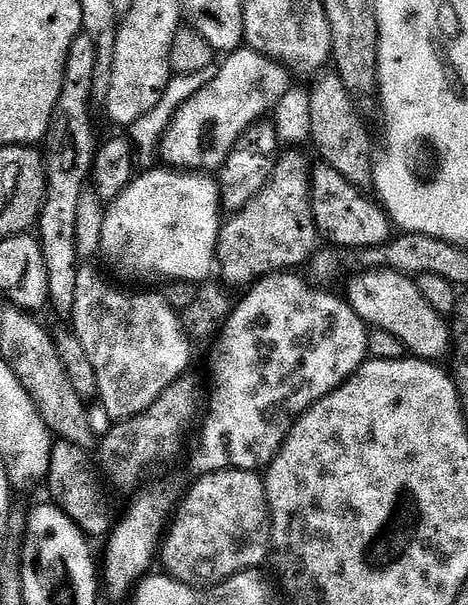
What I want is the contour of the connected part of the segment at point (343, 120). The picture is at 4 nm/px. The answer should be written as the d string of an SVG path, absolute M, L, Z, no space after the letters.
M325 71L317 79L318 81L307 89L310 97L311 145L317 148L317 153L321 156L318 158L324 164L335 167L335 171L339 171L339 175L343 175L351 184L358 187L368 186L371 181L371 157L370 154L367 155L365 147L365 125L357 114L357 105L353 102L348 87L345 86L346 78L336 71Z

